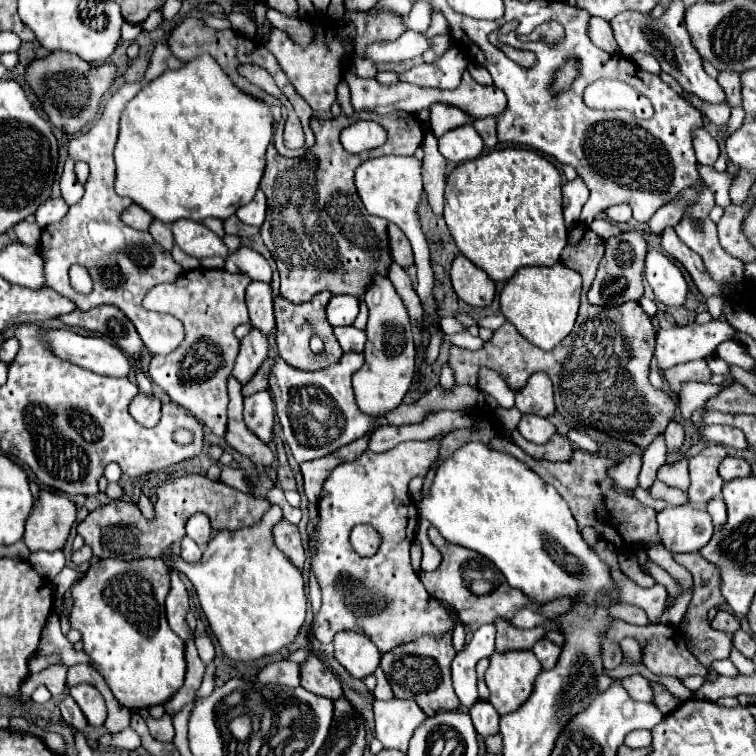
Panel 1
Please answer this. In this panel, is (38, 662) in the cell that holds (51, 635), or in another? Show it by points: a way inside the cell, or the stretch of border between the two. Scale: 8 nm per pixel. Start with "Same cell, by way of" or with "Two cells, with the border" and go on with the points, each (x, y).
Two cells, with the border (37, 654), (40, 656), (52, 656), (53, 654), (56, 654), (56, 656), (60, 658), (60, 664)

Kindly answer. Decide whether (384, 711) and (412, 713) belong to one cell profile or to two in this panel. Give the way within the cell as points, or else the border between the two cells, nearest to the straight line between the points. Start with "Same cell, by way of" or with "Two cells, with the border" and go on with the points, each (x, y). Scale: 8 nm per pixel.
Same cell, by way of (398, 712)

